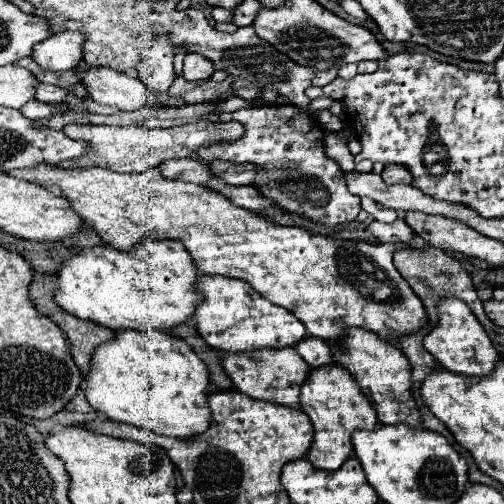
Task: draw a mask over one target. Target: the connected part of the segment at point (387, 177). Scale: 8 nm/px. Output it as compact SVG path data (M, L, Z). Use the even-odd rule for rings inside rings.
M385 164L385 170L381 176L385 184L411 184L411 174L407 172L407 168L399 164Z

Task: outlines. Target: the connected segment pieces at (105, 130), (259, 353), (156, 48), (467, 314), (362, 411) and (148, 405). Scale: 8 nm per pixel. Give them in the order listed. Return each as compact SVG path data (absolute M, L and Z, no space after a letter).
M199 120L183 126L173 128L147 128L147 126L93 126L93 124L67 124L63 132L69 138L85 140L89 144L87 152L75 160L59 162L59 168L91 168L91 166L103 166L111 168L115 172L145 172L151 168L157 168L163 160L169 158L187 158L195 152L199 146L215 144L215 142L233 142L243 134L243 126L235 120L231 122L209 122Z
M295 348L283 350L255 350L255 352L241 352L241 354L223 354L223 368L231 376L235 388L245 394L253 396L255 400L275 402L281 406L299 408L299 384L303 384L303 376L307 376L309 364L295 352Z
M157 36L151 42L151 48L141 56L139 78L153 94L167 92L169 86L173 84L175 80L173 56L175 48L171 46L169 40L165 40L165 36Z
M443 298L437 310L441 314L439 326L431 330L423 340L423 346L435 356L435 360L445 370L463 376L487 376L489 372L493 372L501 354L495 350L493 342L489 340L487 332L479 324L475 314L469 310L469 306L457 298Z
M337 364L311 370L307 382L301 386L301 408L315 426L315 440L311 444L307 460L311 460L315 468L323 470L339 468L339 464L343 464L343 460L347 460L347 456L353 454L351 432L373 430L379 424L375 408L363 396L359 384L355 384L353 376Z
M125 330L125 332L115 332L115 340L109 342L109 344L101 344L99 348L95 348L95 354L93 354L93 360L91 360L91 374L87 376L87 390L85 390L85 396L87 396L87 402L103 412L109 420L113 422L123 422L123 424L131 424L131 426L139 426L139 428L145 428L147 432L151 434L163 434L163 436L169 436L169 438L179 438L179 440L193 440L197 434L203 434L209 424L211 424L211 410L209 410L209 404L207 404L207 396L209 396L209 372L207 372L207 366L205 362L191 350L191 346L181 340L181 338L175 338L167 332L133 332L133 330Z

